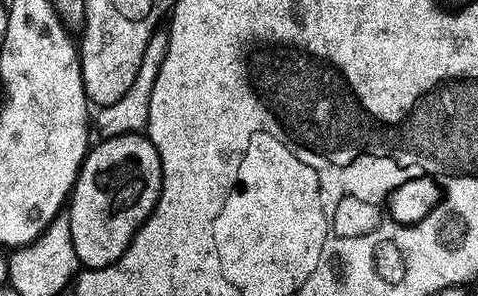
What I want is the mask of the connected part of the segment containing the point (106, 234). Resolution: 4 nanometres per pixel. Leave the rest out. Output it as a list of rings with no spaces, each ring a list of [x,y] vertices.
[[[146,133],[122,134],[103,138],[96,146],[94,143],[83,157],[75,186],[71,189],[69,205],[65,210],[65,217],[69,220],[69,232],[73,232],[73,248],[77,248],[80,267],[96,270],[117,261],[141,228],[143,221],[153,212],[162,187],[161,158],[157,156],[157,148],[153,148]]]

